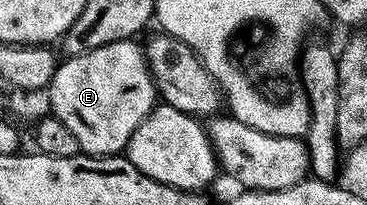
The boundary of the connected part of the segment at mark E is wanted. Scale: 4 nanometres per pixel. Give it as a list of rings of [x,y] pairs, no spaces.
[[[130,38],[127,40],[116,40],[111,42],[107,46],[99,46],[95,50],[90,52],[84,52],[78,56],[71,56],[62,59],[57,65],[53,80],[50,82],[47,89],[47,95],[49,95],[49,108],[48,111],[59,118],[59,122],[63,122],[63,126],[68,126],[71,130],[71,134],[75,134],[75,138],[79,141],[82,153],[87,156],[115,156],[124,153],[126,145],[129,144],[129,138],[131,134],[135,132],[139,126],[139,122],[143,122],[143,118],[147,118],[147,114],[151,114],[151,110],[156,108],[159,103],[159,97],[157,94],[157,87],[155,82],[151,78],[149,73],[149,67],[145,61],[145,49],[140,43],[136,44],[136,39]]]

